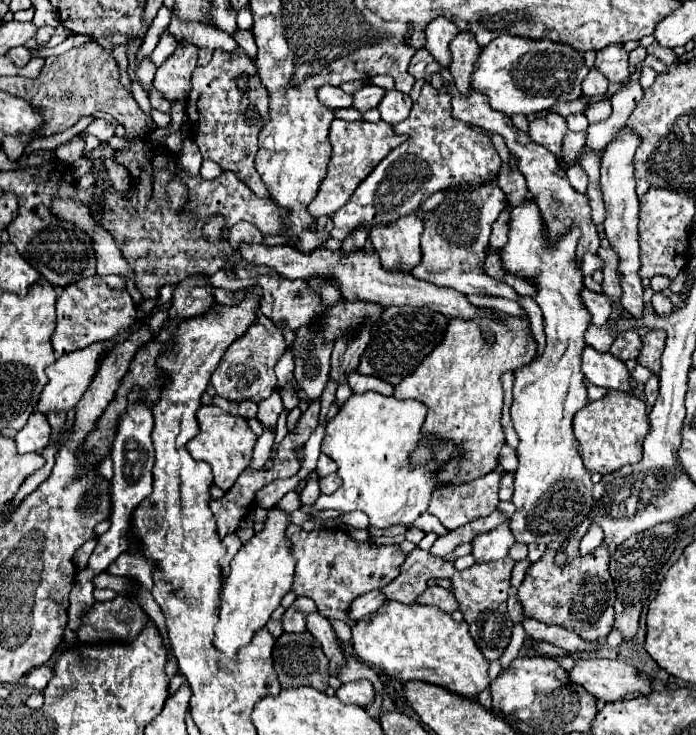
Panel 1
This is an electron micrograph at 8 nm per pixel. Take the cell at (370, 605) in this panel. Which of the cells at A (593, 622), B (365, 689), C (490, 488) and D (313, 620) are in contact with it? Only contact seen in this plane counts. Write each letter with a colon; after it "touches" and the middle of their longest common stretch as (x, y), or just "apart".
A: apart
B: apart
C: apart
D: apart

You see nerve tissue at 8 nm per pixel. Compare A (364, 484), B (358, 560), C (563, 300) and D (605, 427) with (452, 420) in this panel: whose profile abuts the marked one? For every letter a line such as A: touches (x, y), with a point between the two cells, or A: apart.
A: touches (449, 460)
B: apart
C: touches (526, 363)
D: apart

